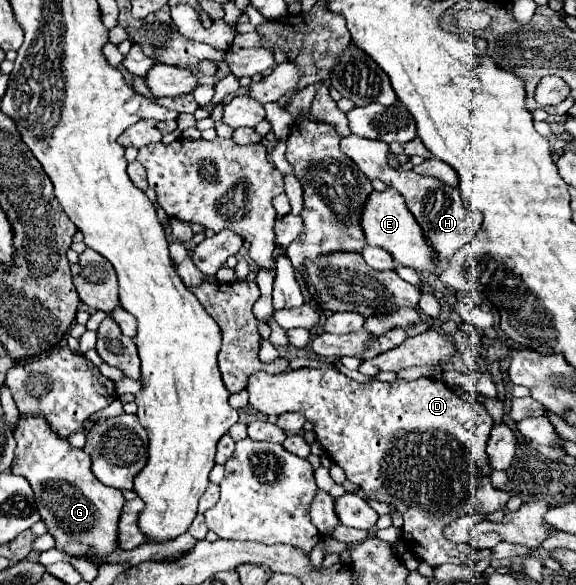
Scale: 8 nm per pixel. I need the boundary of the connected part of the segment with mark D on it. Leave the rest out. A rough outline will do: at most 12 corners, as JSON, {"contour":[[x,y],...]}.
{"contour":[[334,367],[252,373],[298,411],[406,549],[464,565],[442,531],[500,511],[494,419],[444,381],[362,385]]}

